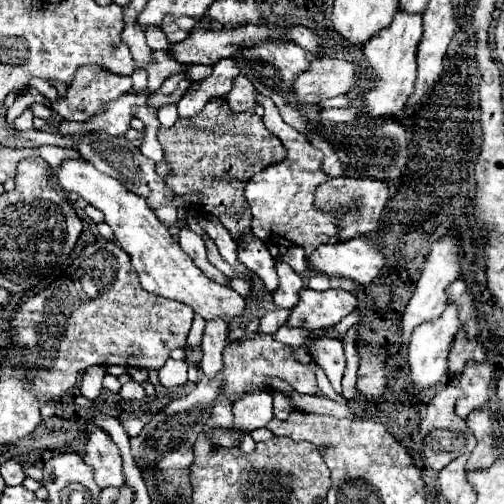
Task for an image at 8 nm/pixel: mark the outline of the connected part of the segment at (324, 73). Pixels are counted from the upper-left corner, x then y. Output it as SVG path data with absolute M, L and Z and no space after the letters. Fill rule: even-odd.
M317 58L311 66L301 72L293 82L293 96L299 102L321 102L323 98L333 98L347 94L355 88L357 64L345 60Z

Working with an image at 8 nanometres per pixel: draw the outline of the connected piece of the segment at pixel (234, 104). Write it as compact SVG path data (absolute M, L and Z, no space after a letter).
M239 74L235 80L233 80L233 90L225 96L229 108L233 112L243 112L243 110L251 110L257 106L257 100L255 100L255 88L253 84L249 82L249 78L245 78L243 74Z

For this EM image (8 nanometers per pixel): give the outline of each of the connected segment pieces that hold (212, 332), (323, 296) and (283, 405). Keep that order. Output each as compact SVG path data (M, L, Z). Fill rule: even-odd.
M227 318L209 320L203 334L203 358L201 358L201 372L207 378L217 376L223 370L223 350L227 346Z
M303 288L299 292L299 304L289 312L287 326L305 330L329 328L347 314L351 314L355 306L357 298L351 292L345 290L315 292L311 288Z
M273 390L273 396L275 396L275 418L287 418L295 406L291 404L291 400L285 394L281 394L277 390Z

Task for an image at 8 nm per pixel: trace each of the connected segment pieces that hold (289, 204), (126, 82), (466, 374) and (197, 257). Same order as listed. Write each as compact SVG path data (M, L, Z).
M263 98L259 102L265 108L265 116L263 116L265 128L269 132L277 134L287 150L297 150L297 152L291 152L289 158L285 158L283 162L277 162L249 178L247 188L245 188L245 198L247 198L247 202L251 206L251 214L253 214L251 232L257 234L257 238L261 238L263 242L267 242L275 236L283 236L283 238L291 240L293 244L303 246L305 256L309 256L319 244L341 242L337 236L335 220L331 216L319 216L319 212L313 208L315 188L327 180L327 176L323 174L323 168L321 168L321 160L317 156L305 152L305 150L315 150L315 148L305 140L305 136L301 136L295 128L287 126L281 120L275 104L269 98Z
M83 66L77 70L77 78L69 86L65 98L53 102L53 110L65 120L87 122L89 118L101 114L107 102L117 100L121 94L131 90L129 76L105 74L99 66Z
M467 362L461 372L459 388L463 390L463 398L457 400L457 414L467 420L467 416L481 408L489 398L489 388L493 384L493 372L489 364L475 364Z
M181 228L179 244L193 258L193 262L197 262L197 266L203 270L203 274L207 274L209 278L213 278L219 284L227 284L225 274L209 264L207 254L205 254L205 244L203 244L203 238L199 234L195 234L191 228Z

